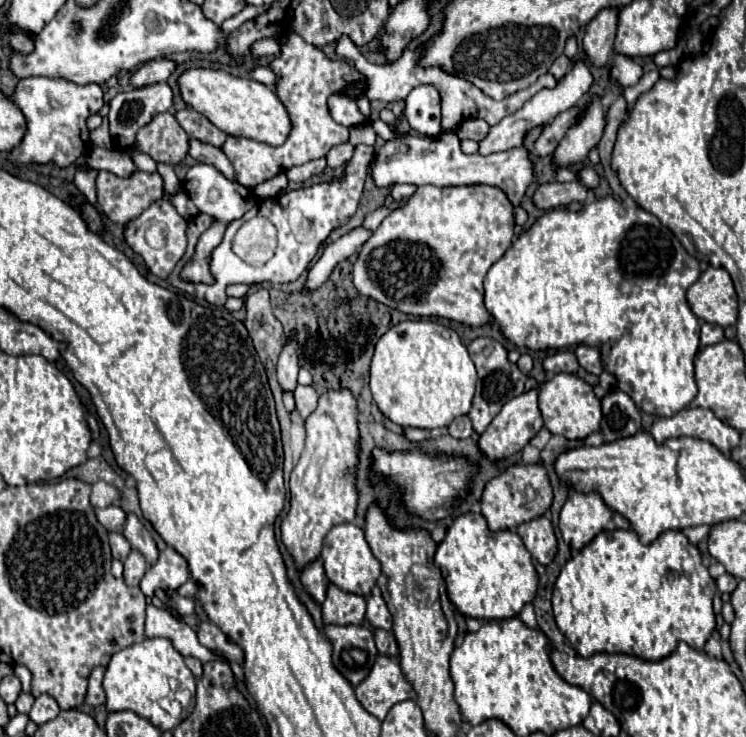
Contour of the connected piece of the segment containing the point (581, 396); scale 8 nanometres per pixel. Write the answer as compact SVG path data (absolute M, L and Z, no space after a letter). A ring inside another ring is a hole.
M555 374L539 388L539 410L545 420L545 428L551 434L565 436L569 440L581 440L591 432L599 432L601 426L601 402L593 388L575 374Z

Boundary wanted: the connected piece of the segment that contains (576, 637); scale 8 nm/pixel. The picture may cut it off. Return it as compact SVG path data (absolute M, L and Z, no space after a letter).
M615 530L615 532L601 532L591 544L587 544L583 550L579 550L563 568L561 574L557 576L557 582L553 586L552 610L555 622L559 626L559 630L565 634L567 642L573 646L573 650L587 658L593 656L597 652L609 652L609 654L631 654L643 660L661 660L665 656L669 656L679 642L687 642L691 648L703 648L705 642L709 640L709 636L715 630L715 614L713 614L713 588L715 588L715 580L709 576L707 568L701 562L701 554L697 550L697 546L693 546L687 536L679 530L667 530L663 532L655 542L651 544L641 544L637 534L633 530Z

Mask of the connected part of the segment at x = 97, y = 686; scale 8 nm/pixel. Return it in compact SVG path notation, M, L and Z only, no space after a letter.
M97 666L91 676L89 676L89 690L87 690L87 704L91 706L99 706L99 704L105 704L105 690L103 690L103 674L105 674L105 668L103 666Z

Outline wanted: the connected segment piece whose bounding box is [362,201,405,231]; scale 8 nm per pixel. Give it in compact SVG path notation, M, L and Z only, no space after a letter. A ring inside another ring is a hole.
M394 201L390 206L383 206L373 213L366 216L362 226L370 231L375 231L381 222L393 211L397 208L401 208L405 204L405 201L396 202Z

